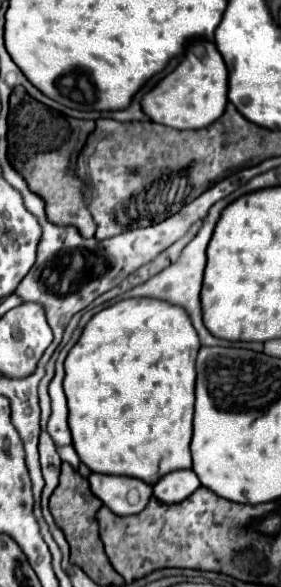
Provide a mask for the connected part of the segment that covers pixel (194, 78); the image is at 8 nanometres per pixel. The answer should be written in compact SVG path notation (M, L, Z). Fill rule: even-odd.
M206 42L204 52L196 54L192 50L186 52L184 60L164 76L150 92L142 96L142 112L158 124L176 128L176 130L198 130L206 128L214 120L218 120L228 102L228 70L226 64L216 50L214 42Z

